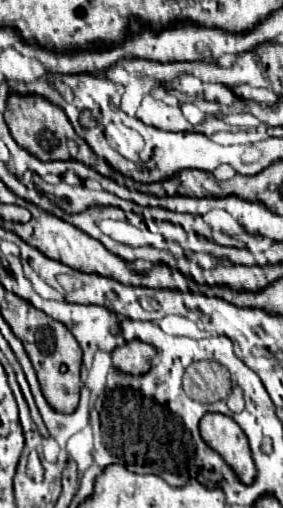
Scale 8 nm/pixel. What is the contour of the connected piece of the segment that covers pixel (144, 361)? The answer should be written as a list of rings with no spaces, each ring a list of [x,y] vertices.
[[[134,340],[112,352],[112,366],[118,368],[118,372],[140,376],[152,368],[154,354],[156,354],[154,346]]]

